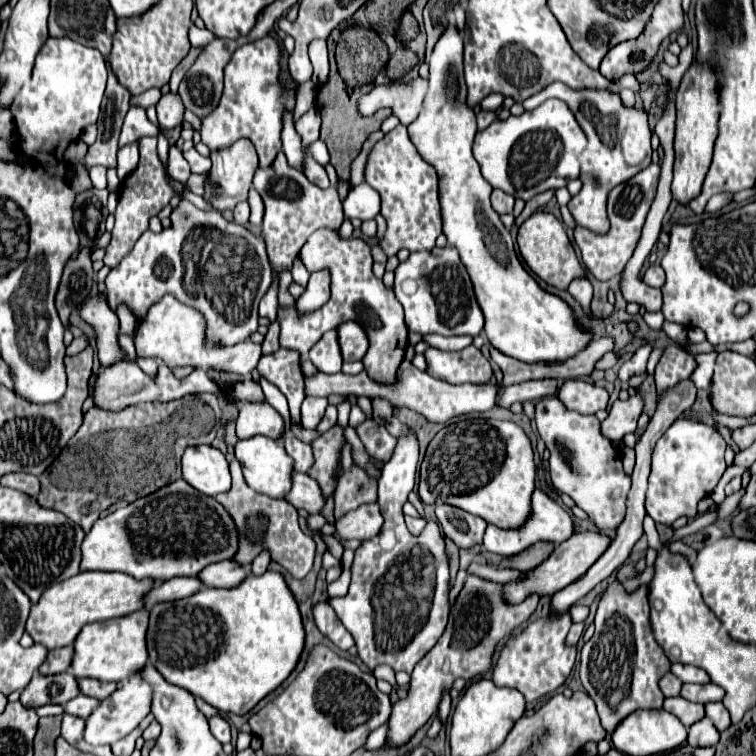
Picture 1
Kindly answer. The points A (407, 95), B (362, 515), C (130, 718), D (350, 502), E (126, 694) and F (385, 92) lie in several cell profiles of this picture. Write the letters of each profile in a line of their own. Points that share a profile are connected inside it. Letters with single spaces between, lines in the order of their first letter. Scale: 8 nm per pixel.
A F
B
C E
D

